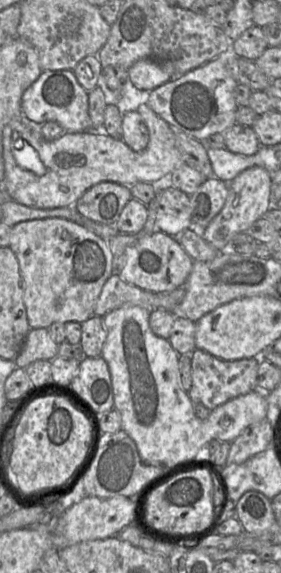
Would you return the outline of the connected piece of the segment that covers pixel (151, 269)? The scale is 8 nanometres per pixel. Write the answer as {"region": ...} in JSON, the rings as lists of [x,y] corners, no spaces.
{"region":[[[156,231],[139,239],[124,254],[113,257],[114,274],[128,284],[153,293],[168,293],[183,286],[192,271],[194,261],[175,238]]]}

